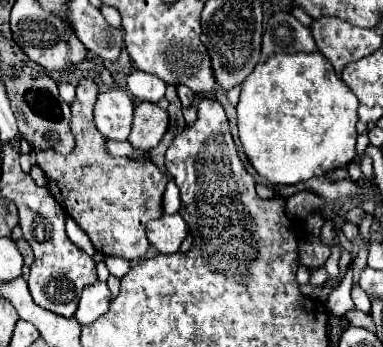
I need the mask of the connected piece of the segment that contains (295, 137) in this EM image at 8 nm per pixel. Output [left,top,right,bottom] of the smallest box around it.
[237,52,359,184]

